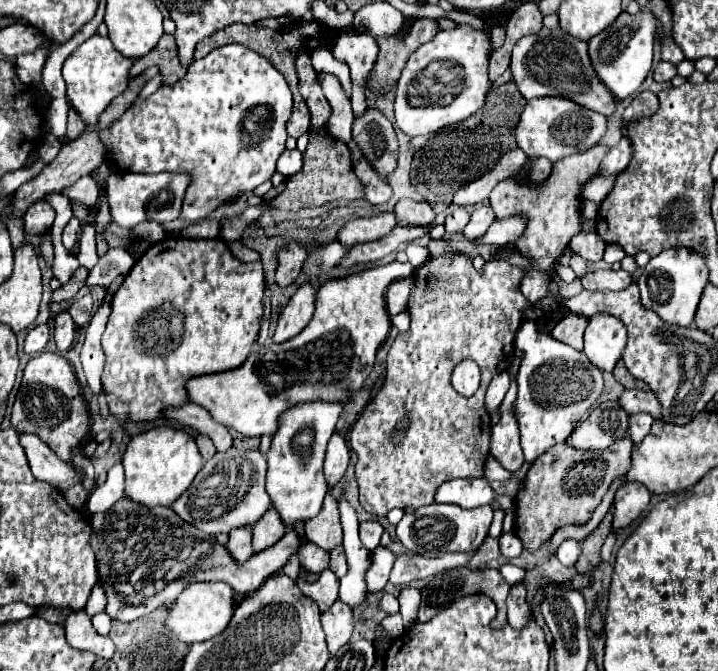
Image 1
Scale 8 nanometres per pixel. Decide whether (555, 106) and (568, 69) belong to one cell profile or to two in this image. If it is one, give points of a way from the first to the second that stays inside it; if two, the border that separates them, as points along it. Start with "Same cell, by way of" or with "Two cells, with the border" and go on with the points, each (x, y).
Two cells, with the border (528, 100), (546, 96), (564, 97), (584, 108), (599, 112), (608, 118)

